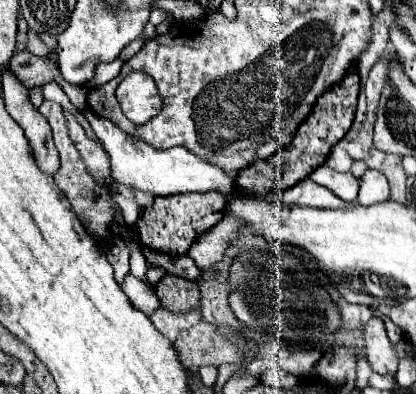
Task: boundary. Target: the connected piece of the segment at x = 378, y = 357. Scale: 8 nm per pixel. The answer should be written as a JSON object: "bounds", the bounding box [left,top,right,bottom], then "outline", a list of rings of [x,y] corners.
{"bounds":[364,318,398,376],"outline":[[[370,318],[366,322],[364,340],[366,340],[366,348],[368,348],[368,360],[374,368],[374,372],[378,372],[382,376],[386,376],[386,374],[396,376],[394,356],[398,356],[398,354],[396,354],[394,346],[390,344],[384,322],[380,318]]]}

